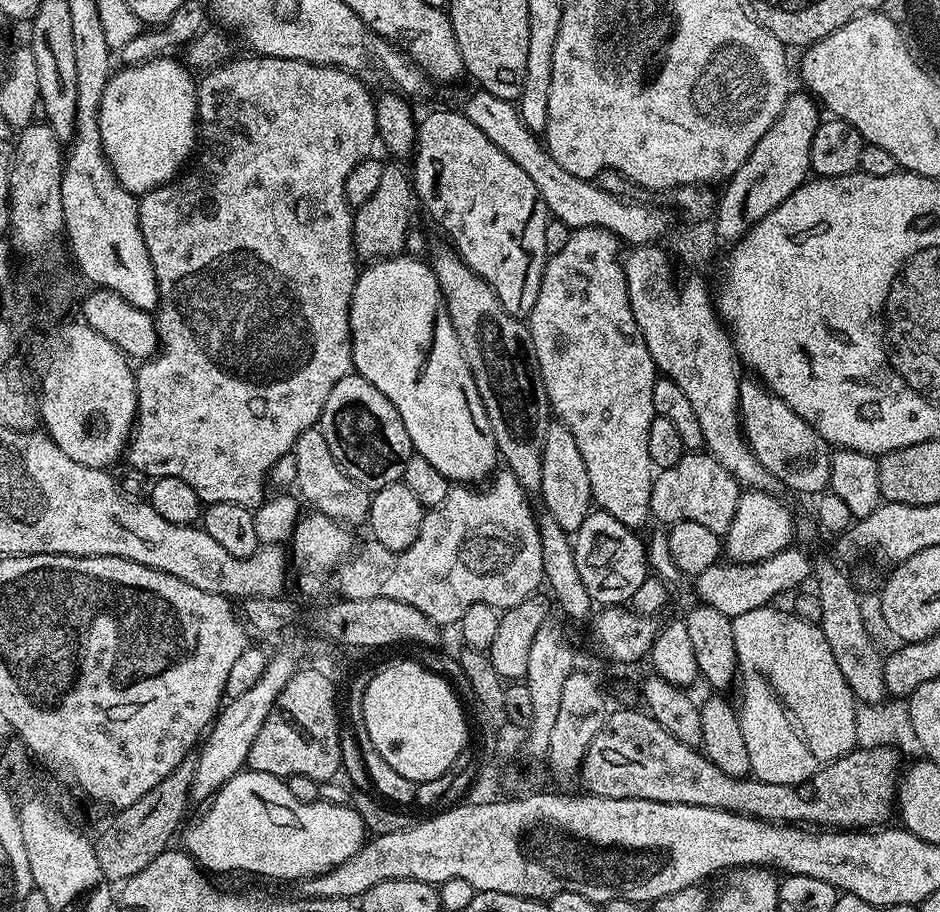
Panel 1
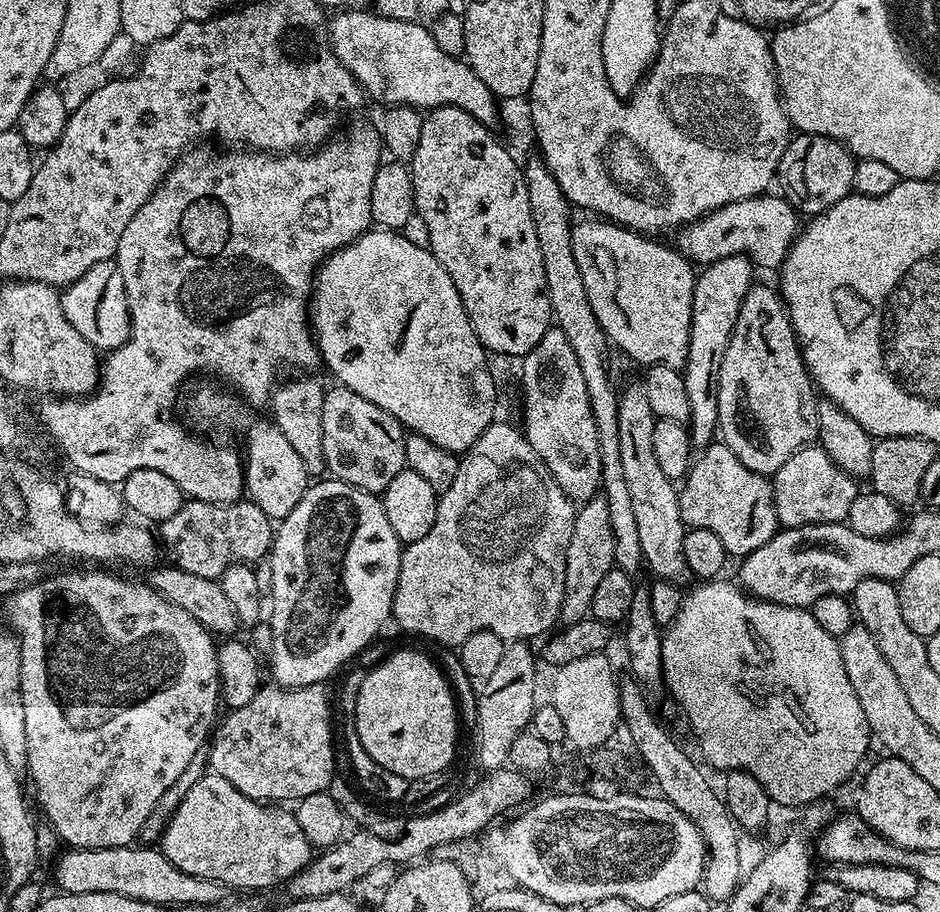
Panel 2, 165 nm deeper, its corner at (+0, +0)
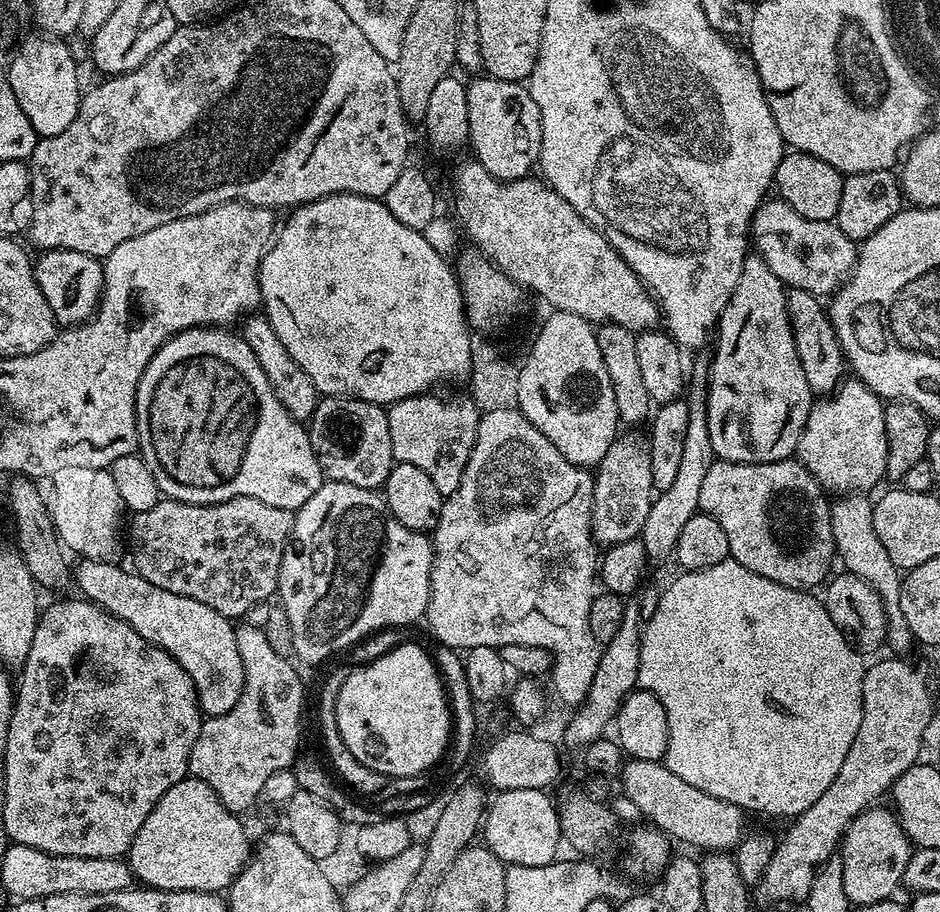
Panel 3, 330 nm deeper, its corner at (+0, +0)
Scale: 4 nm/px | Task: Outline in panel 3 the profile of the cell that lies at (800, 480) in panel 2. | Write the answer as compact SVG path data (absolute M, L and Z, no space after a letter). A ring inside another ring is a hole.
M848 378L831 396L817 399L806 418L806 426L800 435L794 456L806 470L820 483L825 493L833 494L868 494L879 480L885 479L886 454L886 418L884 417L885 401L874 395L861 380Z

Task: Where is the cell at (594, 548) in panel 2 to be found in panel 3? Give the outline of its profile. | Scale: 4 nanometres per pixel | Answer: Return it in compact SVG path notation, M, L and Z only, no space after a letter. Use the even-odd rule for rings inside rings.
M617 435L606 450L606 458L594 469L592 495L592 539L601 549L613 548L618 542L635 540L646 526L654 499L648 441L643 437Z

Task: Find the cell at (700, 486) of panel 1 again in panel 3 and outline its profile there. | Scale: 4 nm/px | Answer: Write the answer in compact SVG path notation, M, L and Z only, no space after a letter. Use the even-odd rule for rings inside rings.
M789 458L765 464L715 460L702 481L698 502L700 511L722 526L726 542L730 542L729 557L746 566L746 570L754 570L754 574L762 574L762 578L770 578L787 588L801 590L819 589L829 579L832 560L834 564L838 556L832 529L832 504L829 497L822 494L820 483L799 460Z

